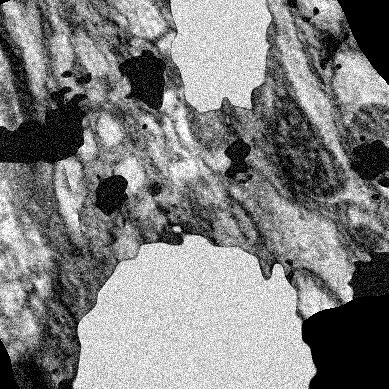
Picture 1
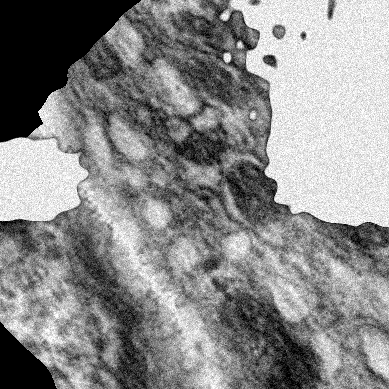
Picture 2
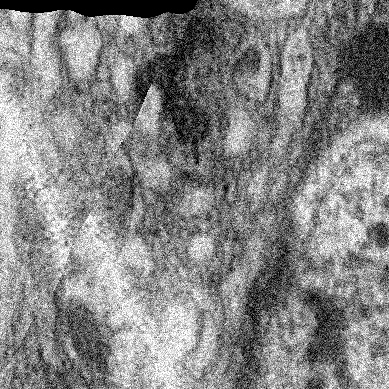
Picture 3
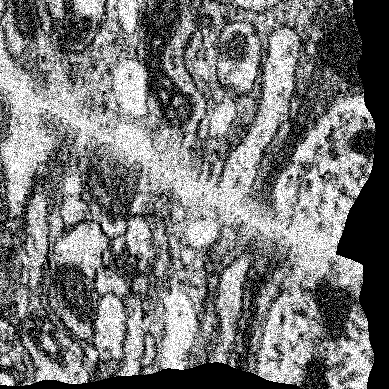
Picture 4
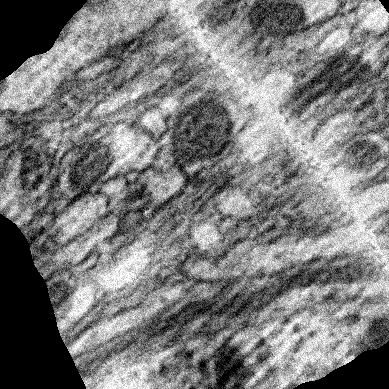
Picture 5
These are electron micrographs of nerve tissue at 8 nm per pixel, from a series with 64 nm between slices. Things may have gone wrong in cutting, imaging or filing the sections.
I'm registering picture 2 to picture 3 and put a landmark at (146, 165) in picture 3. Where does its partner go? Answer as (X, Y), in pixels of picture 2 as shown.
(254, 249)

